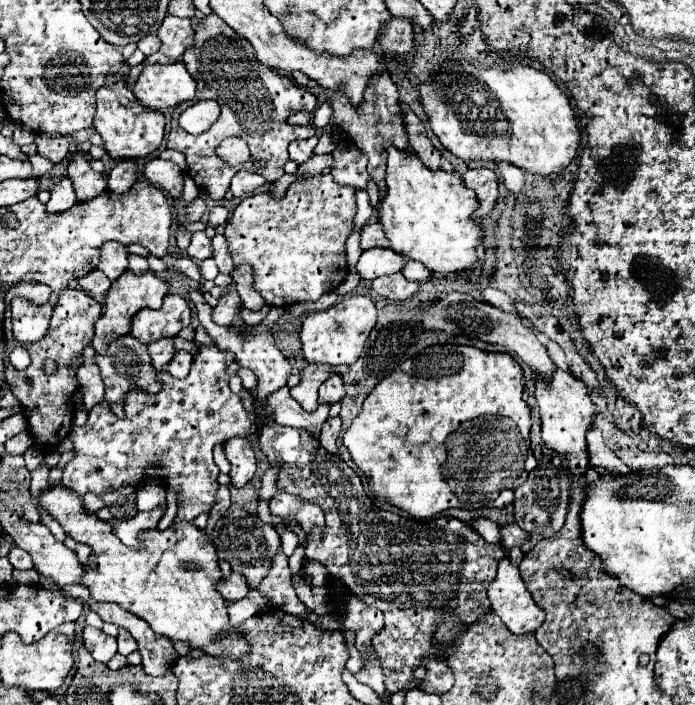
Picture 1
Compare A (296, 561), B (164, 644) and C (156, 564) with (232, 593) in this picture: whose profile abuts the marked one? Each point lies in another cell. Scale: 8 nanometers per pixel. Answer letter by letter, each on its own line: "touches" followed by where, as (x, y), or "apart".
A: apart
B: apart
C: touches (220, 593)

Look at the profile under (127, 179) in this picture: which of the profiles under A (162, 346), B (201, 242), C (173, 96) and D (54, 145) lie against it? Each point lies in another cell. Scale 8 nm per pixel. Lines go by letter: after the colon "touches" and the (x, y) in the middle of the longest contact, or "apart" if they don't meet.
A: apart
B: apart
C: apart
D: apart

